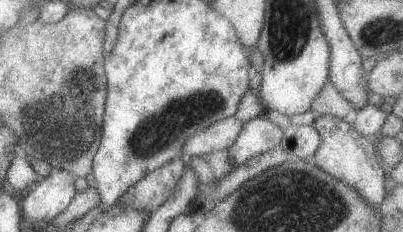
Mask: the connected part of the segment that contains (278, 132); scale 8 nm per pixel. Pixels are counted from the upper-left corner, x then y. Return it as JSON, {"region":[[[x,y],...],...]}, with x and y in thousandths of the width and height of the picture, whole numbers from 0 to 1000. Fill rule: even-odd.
{"region":[[[660,478],[625,517],[610,522],[596,586],[563,647],[571,698],[586,716],[610,707],[620,681],[695,629],[702,560],[660,496]]]}

